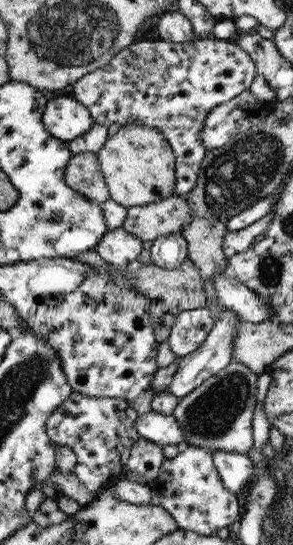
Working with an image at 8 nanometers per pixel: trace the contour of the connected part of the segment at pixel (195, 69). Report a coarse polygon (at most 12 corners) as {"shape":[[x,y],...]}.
{"shape":[[144,37],[76,81],[94,123],[156,127],[174,195],[210,151],[208,111],[248,90],[231,40]]}

